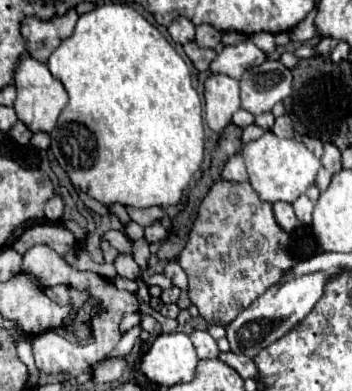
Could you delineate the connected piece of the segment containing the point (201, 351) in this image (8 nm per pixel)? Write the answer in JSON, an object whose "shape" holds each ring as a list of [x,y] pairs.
{"shape":[[[194,329],[194,331],[190,331],[188,337],[190,337],[190,341],[192,341],[194,349],[196,349],[196,355],[198,355],[200,359],[216,359],[216,357],[218,357],[220,349],[218,349],[216,341],[214,341],[206,331]]]}

